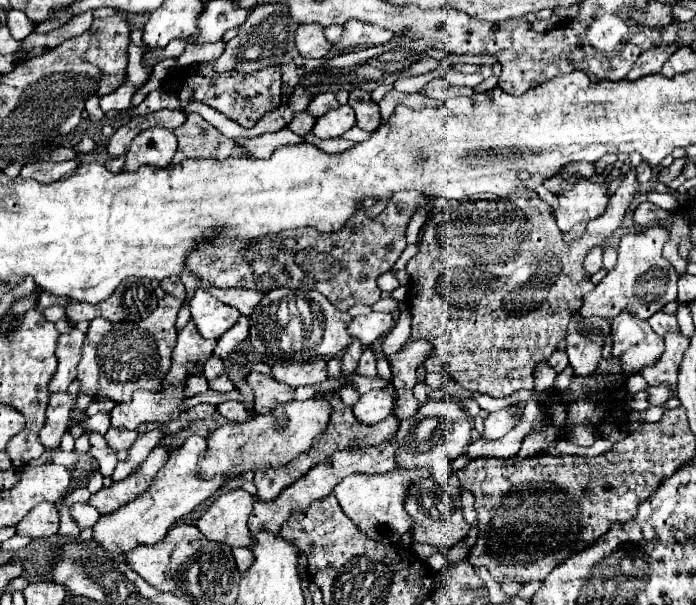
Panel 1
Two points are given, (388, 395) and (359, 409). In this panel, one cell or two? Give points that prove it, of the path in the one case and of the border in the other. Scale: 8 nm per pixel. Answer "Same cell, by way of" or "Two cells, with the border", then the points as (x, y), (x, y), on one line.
Same cell, by way of (375, 403)

